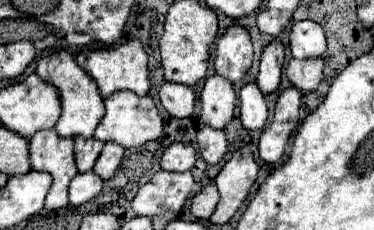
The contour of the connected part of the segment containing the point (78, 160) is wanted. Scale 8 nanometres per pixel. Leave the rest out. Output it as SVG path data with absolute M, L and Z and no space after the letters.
M75 139L75 165L79 173L93 169L103 145L97 139Z

